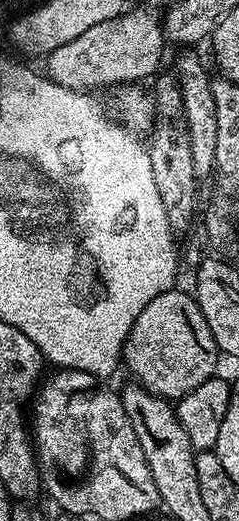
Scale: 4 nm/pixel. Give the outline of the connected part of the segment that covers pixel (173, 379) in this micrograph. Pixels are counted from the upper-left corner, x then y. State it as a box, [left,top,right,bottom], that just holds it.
[122,287,221,399]

